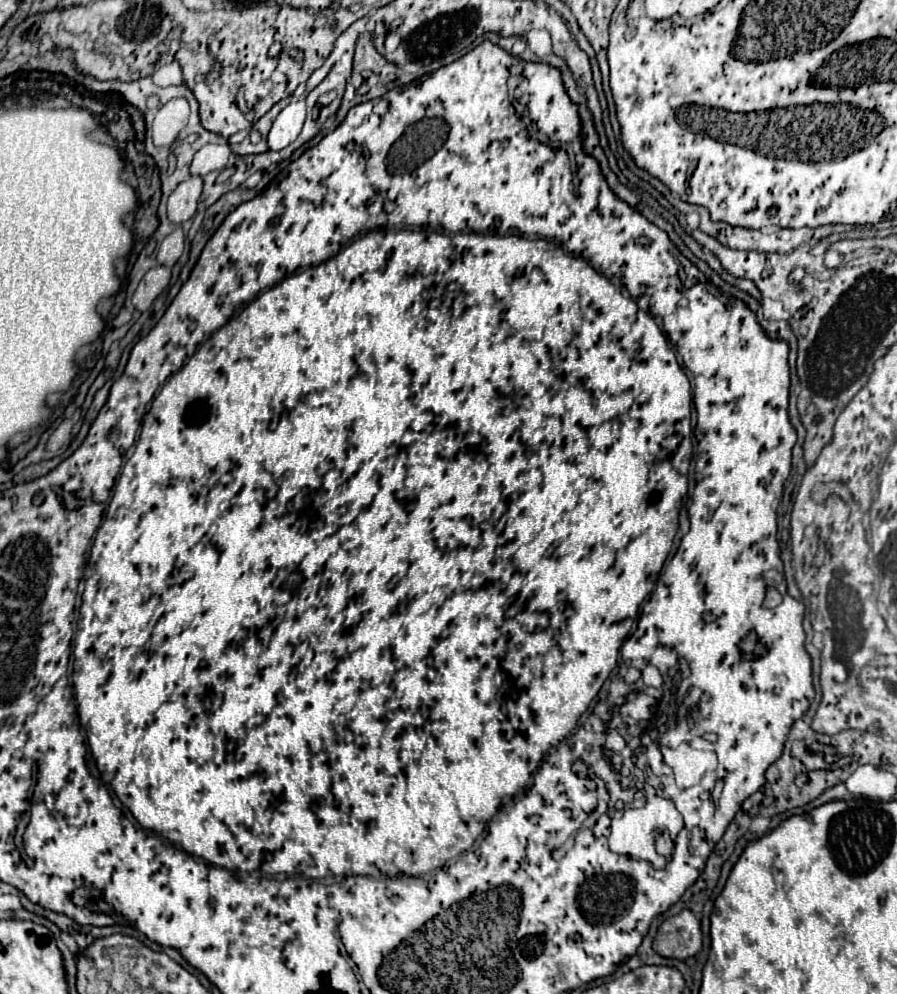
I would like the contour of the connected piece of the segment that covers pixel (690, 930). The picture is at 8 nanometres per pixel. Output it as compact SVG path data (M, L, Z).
M691 910L667 918L655 936L653 948L665 958L687 960L701 950L701 926Z

